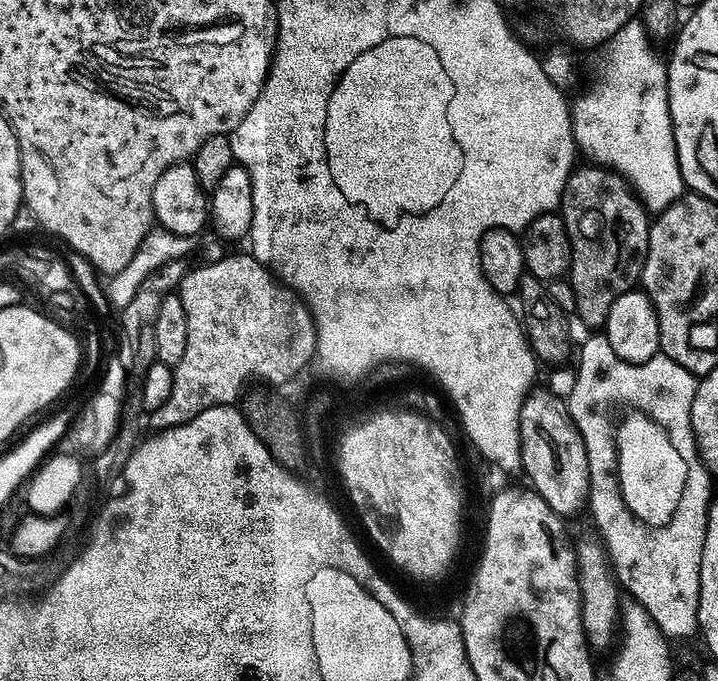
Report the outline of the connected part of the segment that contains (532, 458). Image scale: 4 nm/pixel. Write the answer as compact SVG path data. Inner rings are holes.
M536 386L522 402L522 410L520 411L520 468L528 475L529 482L527 481L527 483L534 489L535 495L541 496L544 499L544 504L550 506L550 510L558 513L561 518L574 515L580 507L585 507L588 504L590 478L588 477L586 446L582 442L582 434L578 430L578 426L574 426L572 415L563 395L555 396L554 393Z

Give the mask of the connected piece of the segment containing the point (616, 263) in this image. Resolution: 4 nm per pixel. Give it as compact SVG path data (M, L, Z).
M596 162L584 163L586 164L581 163L573 167L571 174L568 175L558 212L564 217L566 234L572 251L570 283L576 299L575 315L580 316L581 322L586 327L592 328L588 330L600 330L608 321L610 306L614 306L614 302L618 302L622 294L633 291L640 284L646 254L650 251L648 239L651 238L652 232L648 229L650 213L643 200L634 191L632 184L610 168Z

